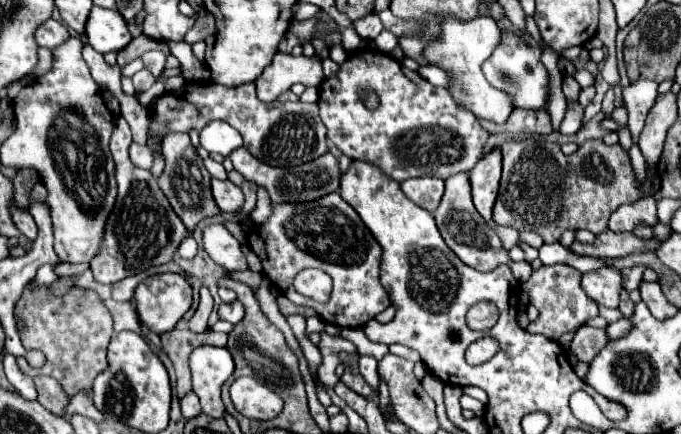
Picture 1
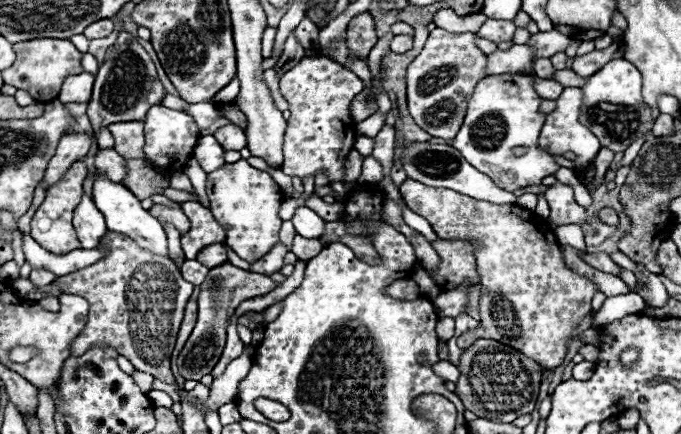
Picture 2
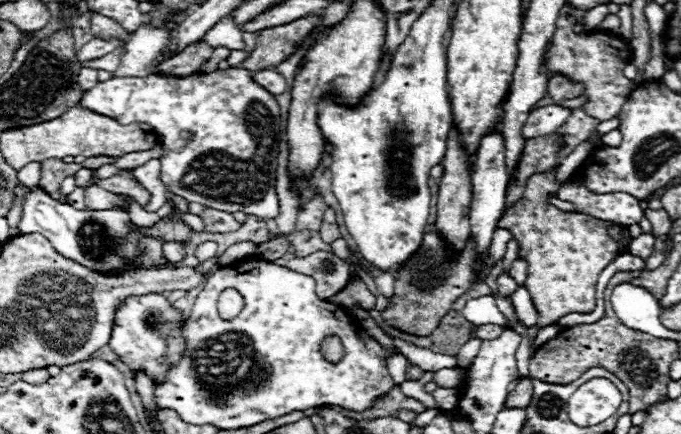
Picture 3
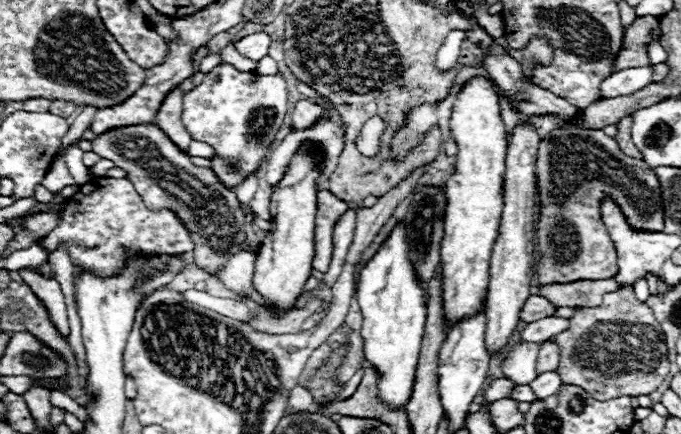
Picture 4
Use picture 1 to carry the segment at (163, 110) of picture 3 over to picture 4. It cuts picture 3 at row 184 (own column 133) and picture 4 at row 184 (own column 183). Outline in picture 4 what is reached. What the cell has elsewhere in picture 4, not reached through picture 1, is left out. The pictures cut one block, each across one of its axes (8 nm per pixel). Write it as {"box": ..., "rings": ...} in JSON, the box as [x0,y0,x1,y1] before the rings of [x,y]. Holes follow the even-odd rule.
{"box":[182,62,288,190],"rings":[[[222,62],[204,74],[204,82],[194,86],[182,98],[182,124],[194,140],[212,144],[214,158],[210,168],[214,176],[230,190],[236,190],[250,174],[254,174],[266,158],[268,146],[274,142],[288,112],[288,84],[284,76],[258,76],[240,72],[232,64]]]}

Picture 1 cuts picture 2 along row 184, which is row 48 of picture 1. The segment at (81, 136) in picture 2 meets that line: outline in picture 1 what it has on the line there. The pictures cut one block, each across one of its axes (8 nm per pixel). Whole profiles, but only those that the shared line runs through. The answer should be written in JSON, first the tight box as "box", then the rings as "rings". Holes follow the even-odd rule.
{"box":[34,18,70,50],"rings":[[[54,18],[42,22],[42,24],[36,28],[36,32],[34,32],[34,38],[36,38],[38,46],[44,46],[44,48],[48,48],[48,50],[60,46],[60,42],[68,40],[68,36],[70,36],[68,30],[66,30],[60,22],[56,22]]]}

